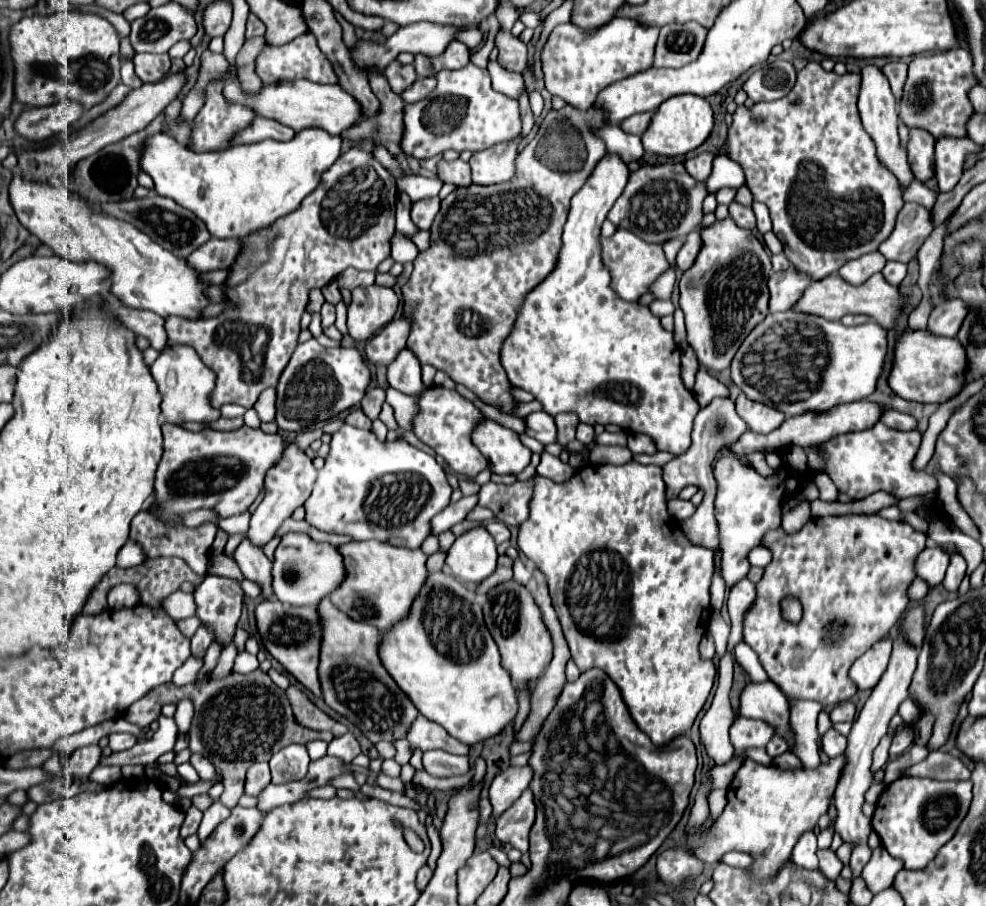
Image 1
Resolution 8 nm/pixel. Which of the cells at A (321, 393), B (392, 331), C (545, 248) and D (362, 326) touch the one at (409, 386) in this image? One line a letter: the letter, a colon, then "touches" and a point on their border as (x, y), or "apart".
A: apart
B: touches (395, 356)
C: touches (414, 354)
D: apart

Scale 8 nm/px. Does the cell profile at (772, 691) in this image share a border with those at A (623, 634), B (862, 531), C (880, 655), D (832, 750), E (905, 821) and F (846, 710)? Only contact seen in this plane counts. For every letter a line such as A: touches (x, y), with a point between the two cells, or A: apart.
A: apart
B: touches (780, 690)
C: apart
D: apart
E: apart
F: apart

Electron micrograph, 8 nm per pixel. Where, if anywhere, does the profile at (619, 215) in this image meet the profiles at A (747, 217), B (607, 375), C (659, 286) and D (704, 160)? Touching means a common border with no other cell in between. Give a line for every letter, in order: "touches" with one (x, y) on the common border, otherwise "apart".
A: apart
B: touches (618, 196)
C: apart
D: touches (690, 175)

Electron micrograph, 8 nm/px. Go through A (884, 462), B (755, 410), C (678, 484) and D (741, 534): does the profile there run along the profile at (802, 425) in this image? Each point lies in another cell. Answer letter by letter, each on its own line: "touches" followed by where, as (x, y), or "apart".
A: touches (849, 432)
B: touches (767, 433)
C: touches (737, 441)
D: touches (736, 455)

